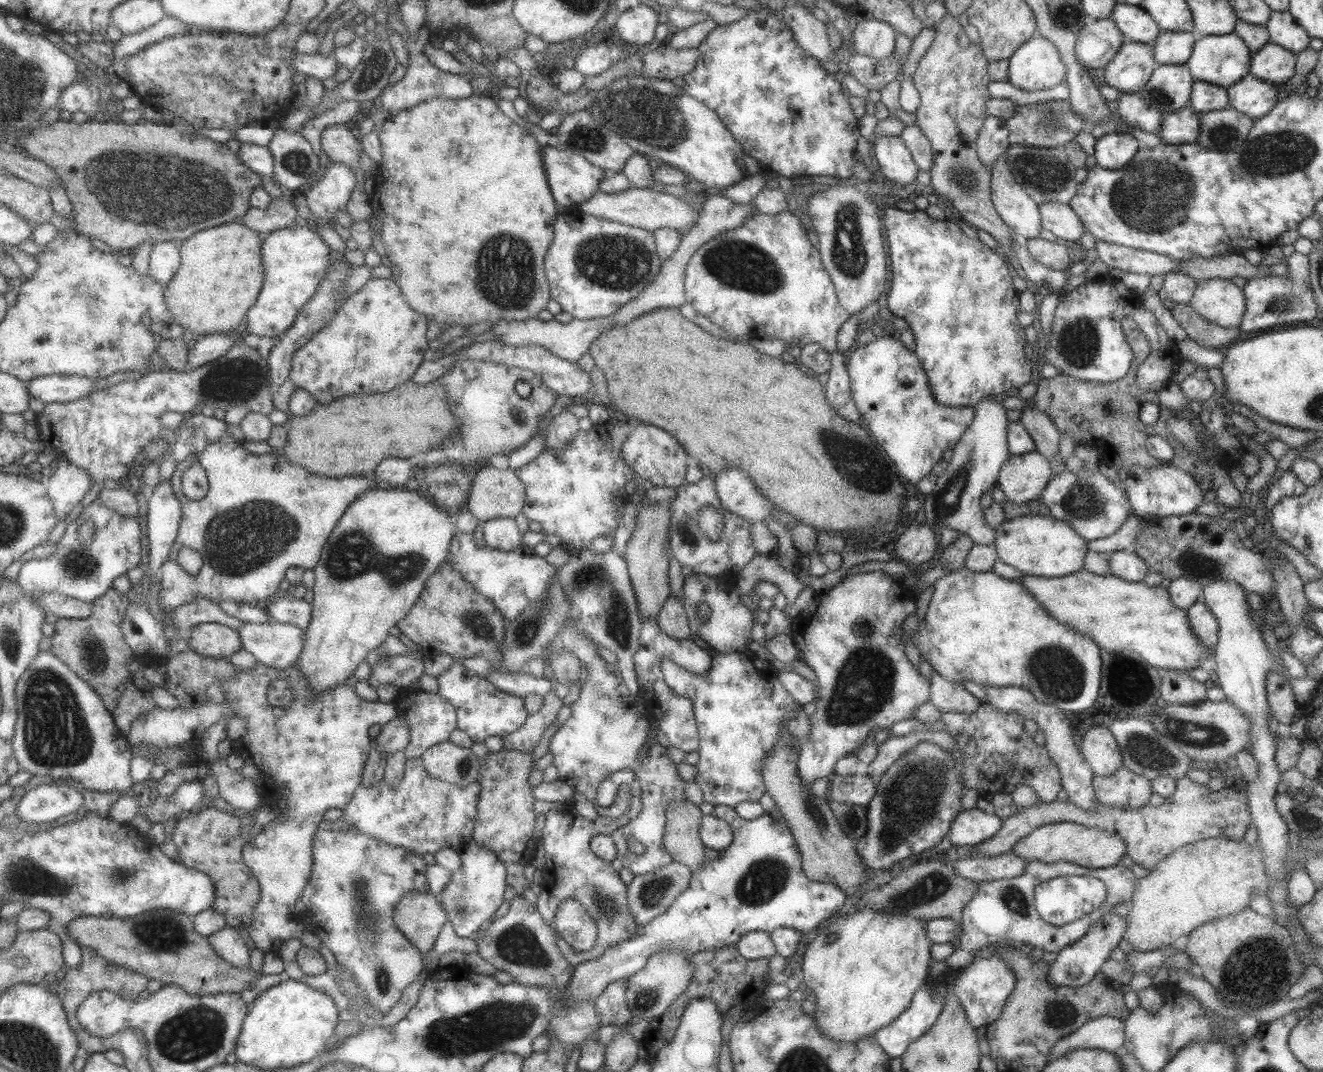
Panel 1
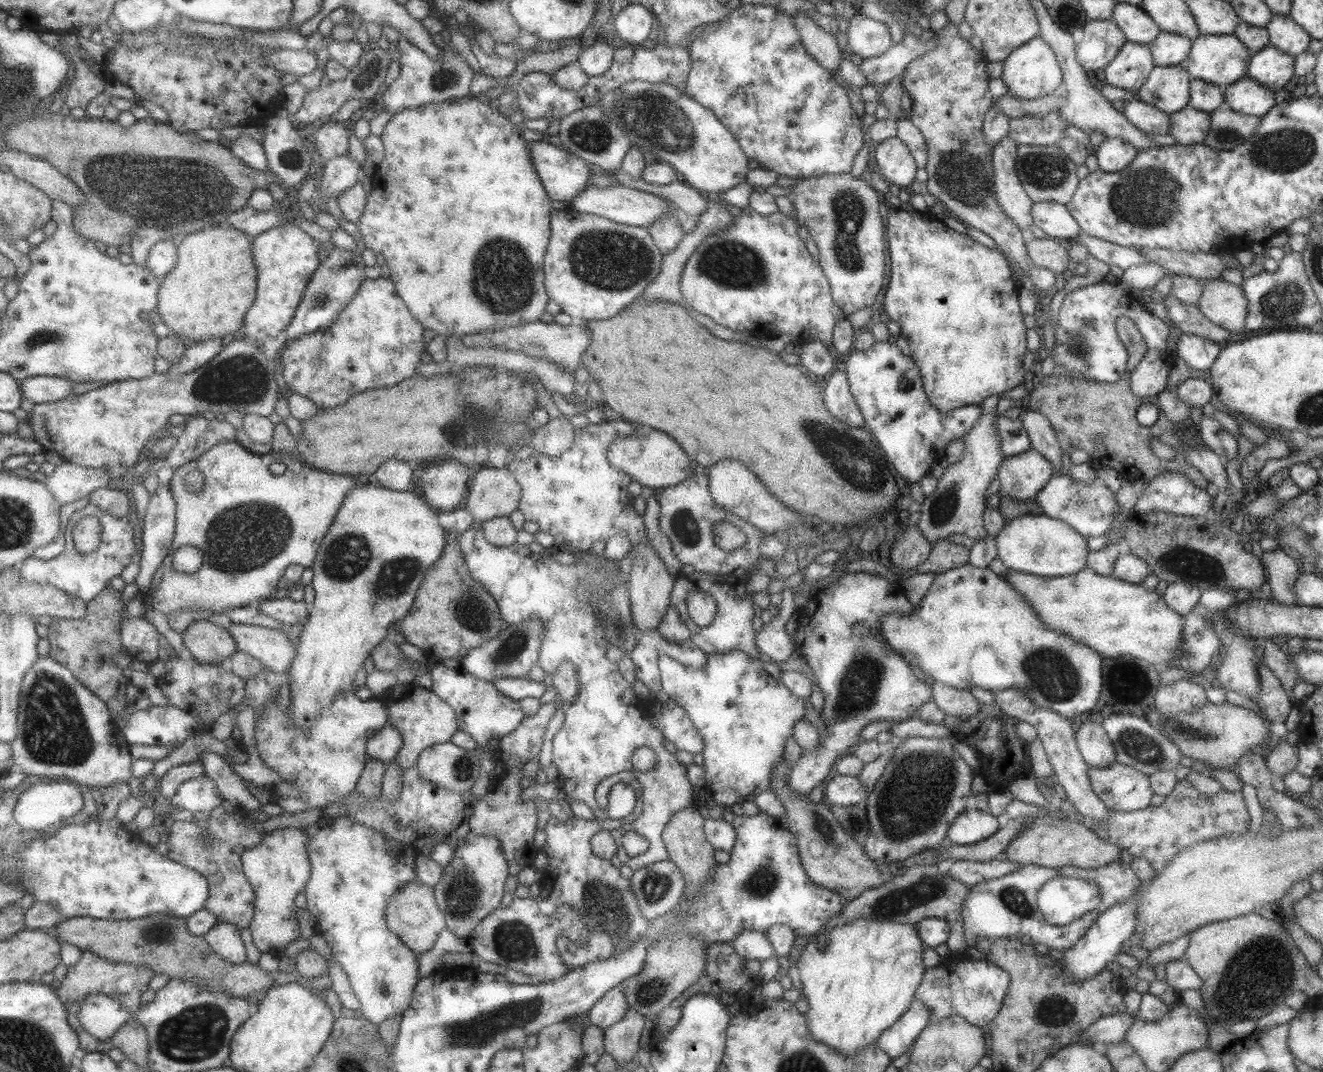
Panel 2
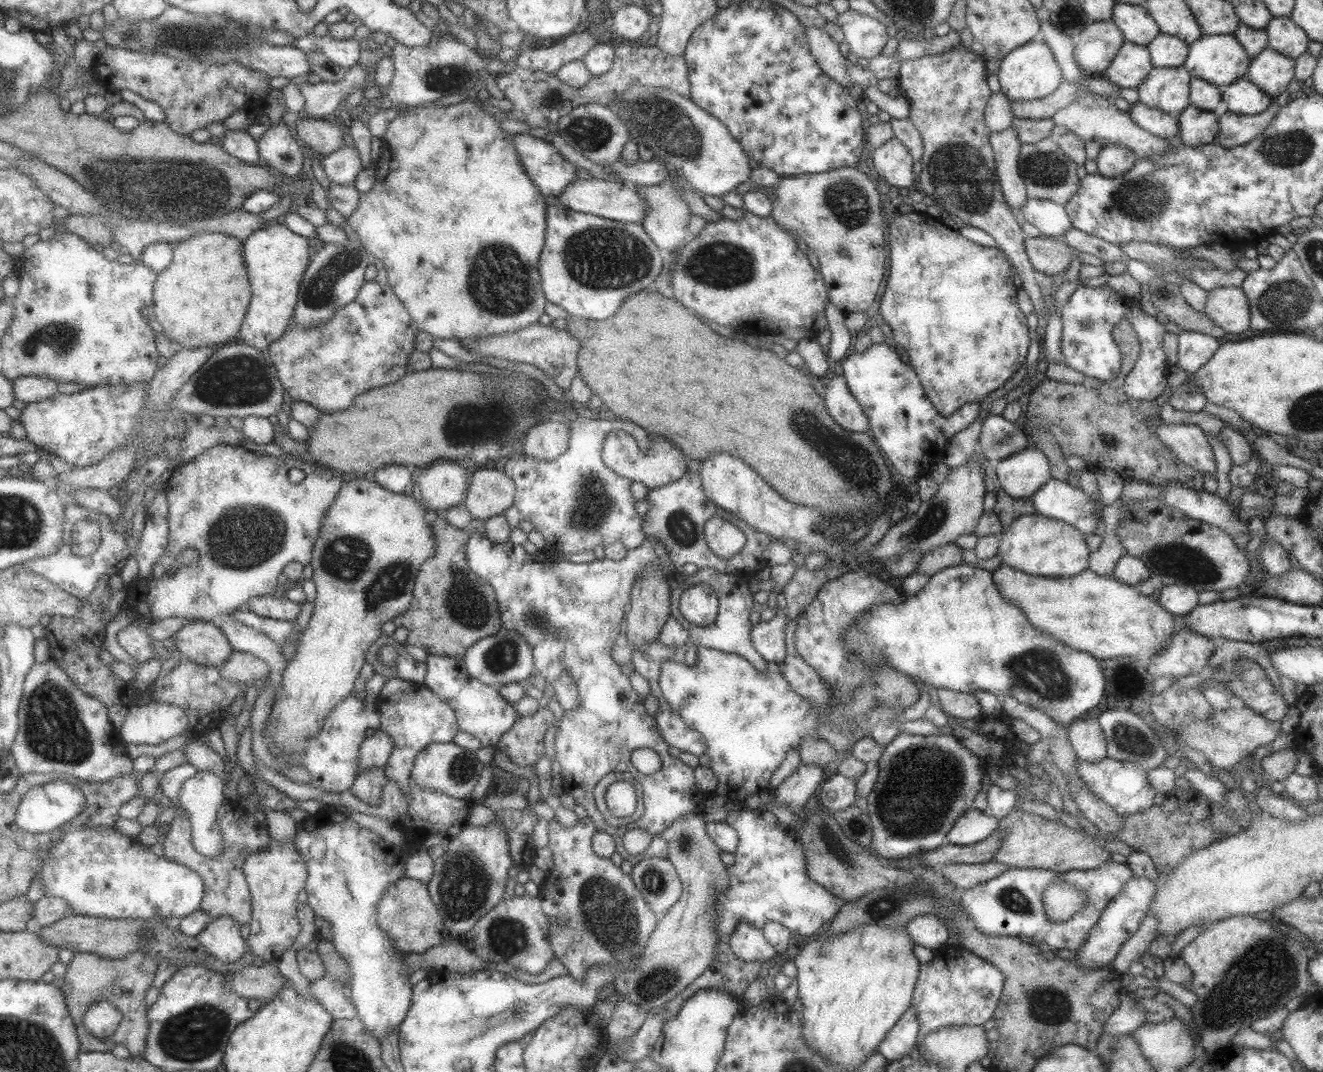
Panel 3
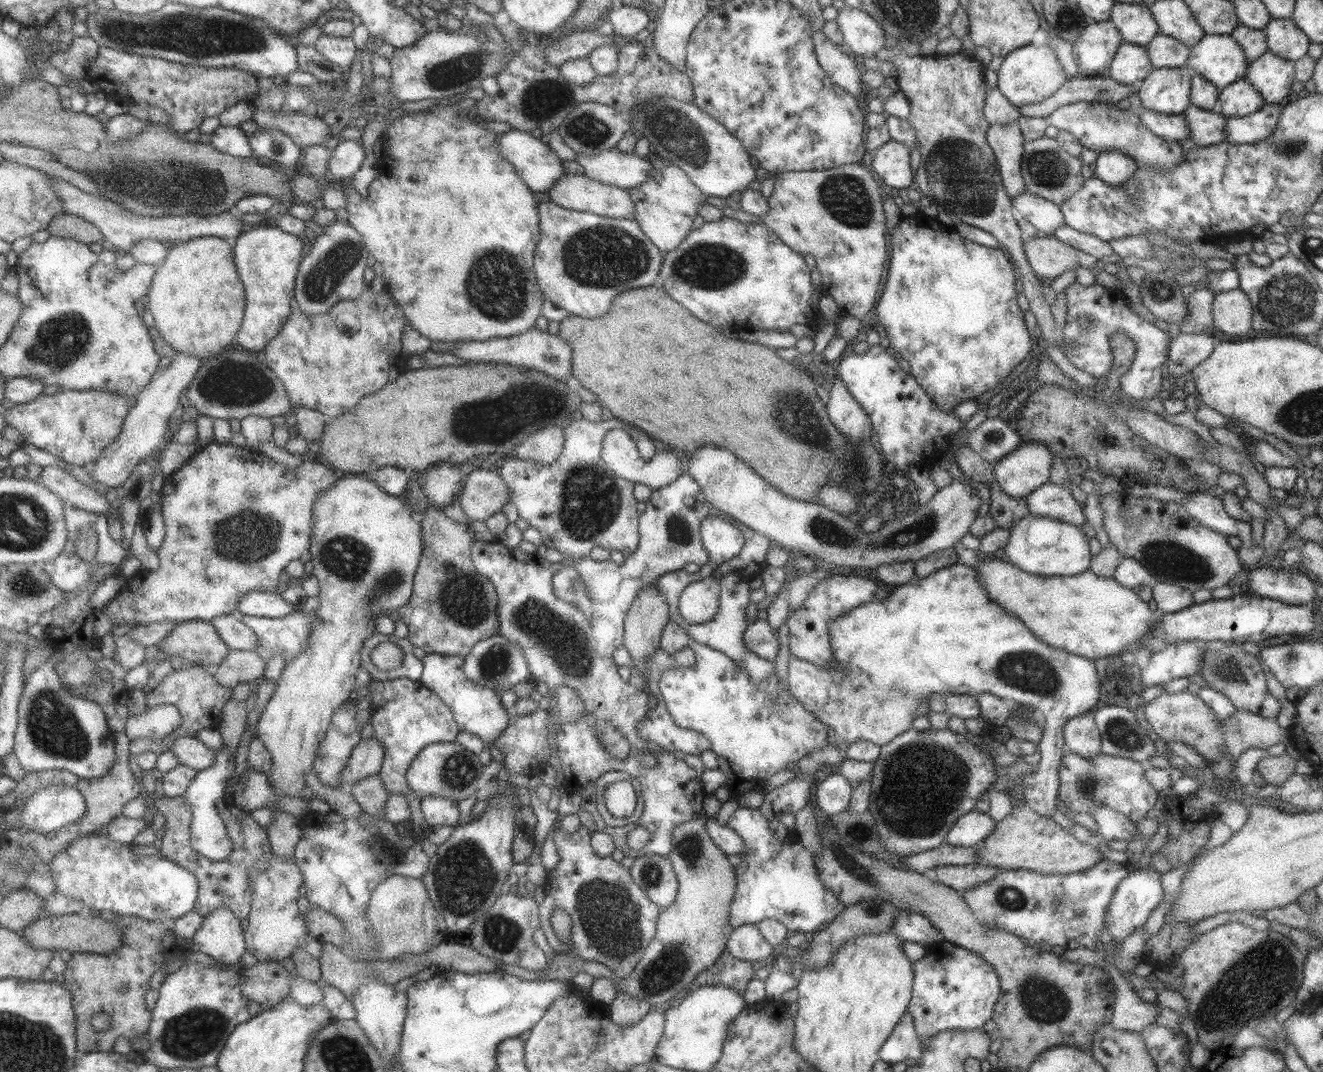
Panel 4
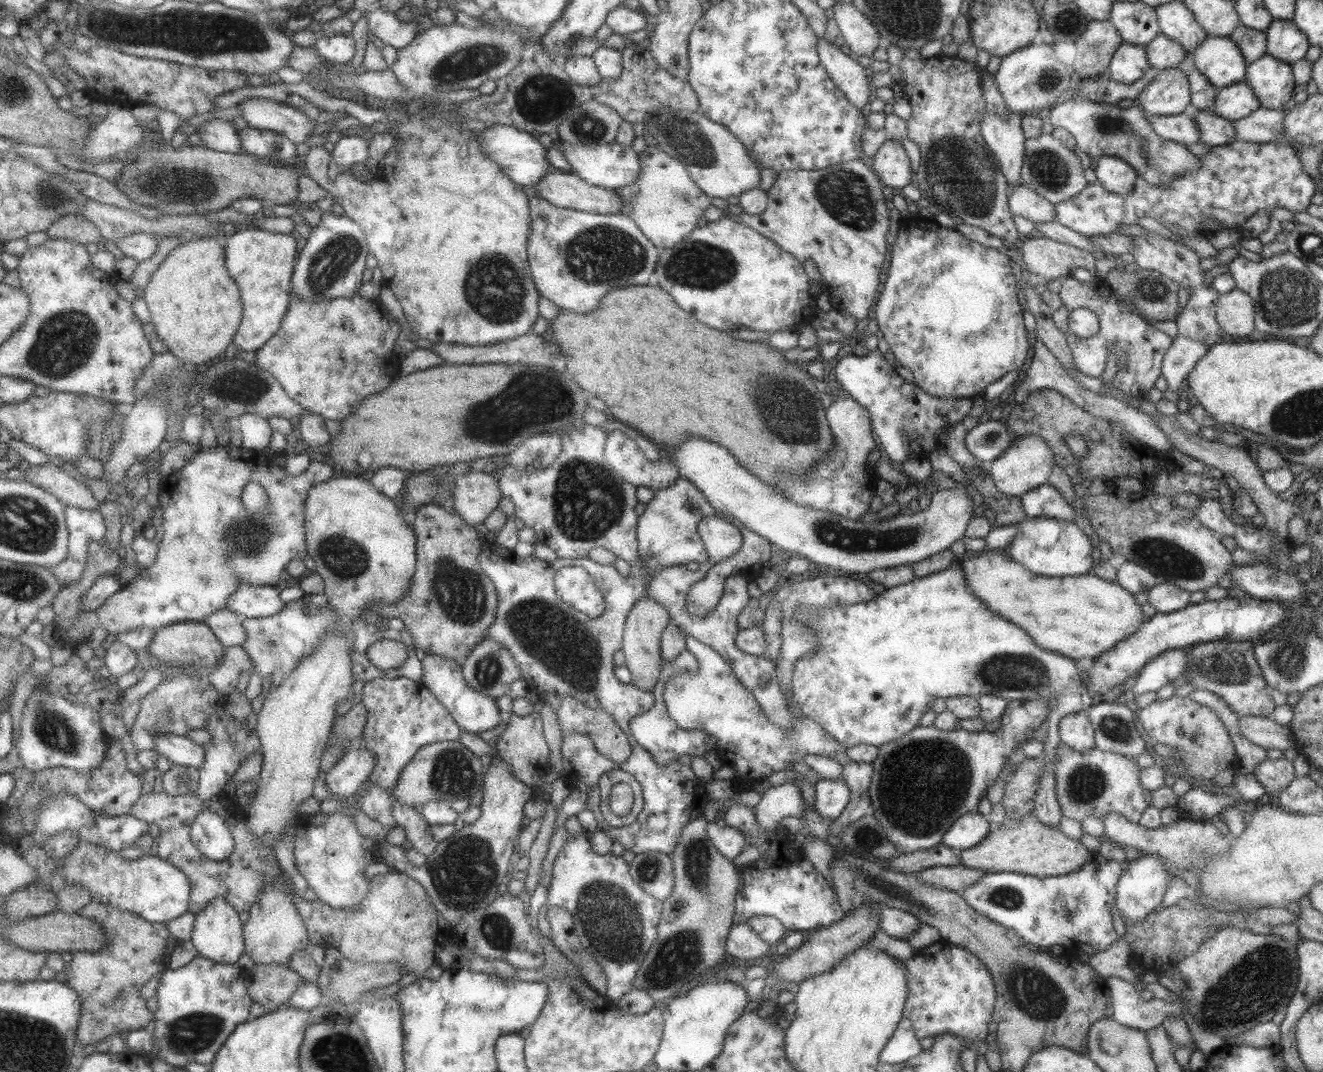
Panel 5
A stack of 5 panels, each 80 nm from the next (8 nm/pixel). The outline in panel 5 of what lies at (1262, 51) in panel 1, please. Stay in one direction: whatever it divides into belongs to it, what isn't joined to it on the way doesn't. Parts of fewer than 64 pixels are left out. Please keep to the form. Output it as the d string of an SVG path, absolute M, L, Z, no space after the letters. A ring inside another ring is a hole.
M1267 53L1247 65L1244 82L1251 87L1261 108L1281 109L1295 93L1290 63Z

